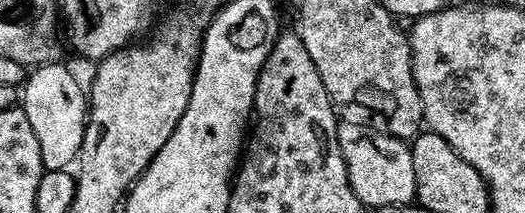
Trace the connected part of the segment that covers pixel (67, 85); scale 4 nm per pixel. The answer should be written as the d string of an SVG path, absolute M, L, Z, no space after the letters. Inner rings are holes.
M59 61L35 67L22 87L22 109L30 128L34 128L34 136L38 136L38 152L42 152L45 170L67 170L79 159L88 123L89 95L64 65Z

